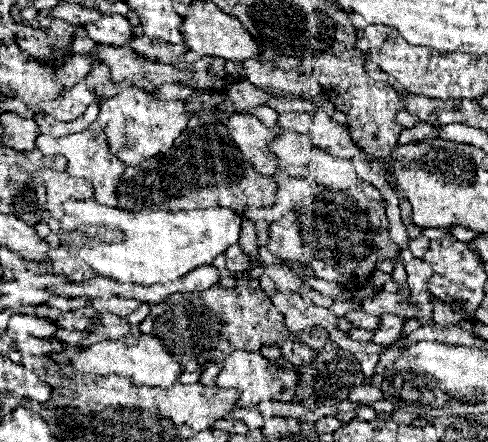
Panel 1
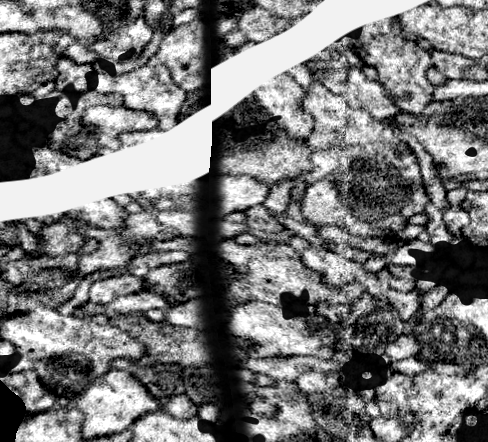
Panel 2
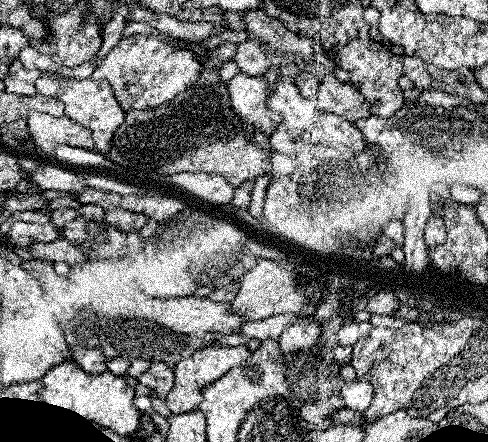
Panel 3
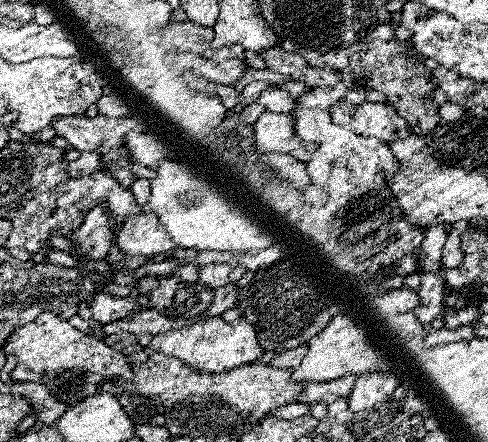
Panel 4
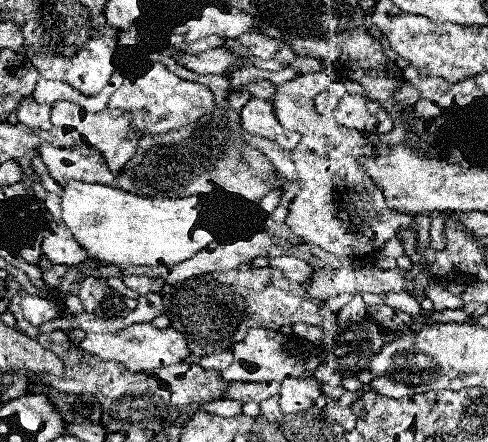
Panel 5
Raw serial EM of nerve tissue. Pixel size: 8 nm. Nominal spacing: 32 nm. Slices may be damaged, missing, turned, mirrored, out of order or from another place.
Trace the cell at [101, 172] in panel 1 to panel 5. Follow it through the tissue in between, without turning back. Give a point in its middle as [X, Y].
[108, 131]

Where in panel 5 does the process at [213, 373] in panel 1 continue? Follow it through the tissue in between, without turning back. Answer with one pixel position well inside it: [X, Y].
[220, 361]

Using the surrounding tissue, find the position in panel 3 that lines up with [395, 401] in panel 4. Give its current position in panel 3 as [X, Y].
[317, 345]

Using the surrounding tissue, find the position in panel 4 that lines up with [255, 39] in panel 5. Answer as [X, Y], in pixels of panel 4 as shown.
[269, 52]

